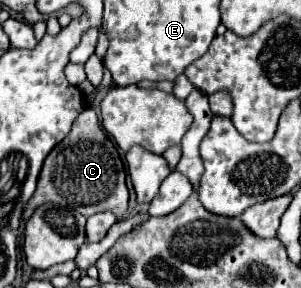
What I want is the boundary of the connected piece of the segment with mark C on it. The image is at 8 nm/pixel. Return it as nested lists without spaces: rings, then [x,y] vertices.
[[[86,109],[74,123],[72,131],[64,141],[60,141],[44,161],[44,167],[38,177],[38,187],[32,199],[28,201],[22,219],[26,221],[42,203],[68,205],[70,209],[80,211],[84,217],[90,217],[100,211],[112,211],[118,219],[128,209],[128,189],[126,189],[126,171],[120,159],[116,145],[102,131],[98,115],[94,109]]]

